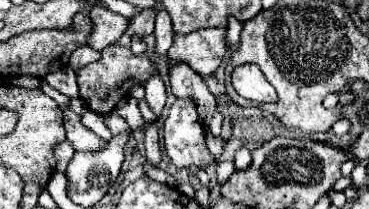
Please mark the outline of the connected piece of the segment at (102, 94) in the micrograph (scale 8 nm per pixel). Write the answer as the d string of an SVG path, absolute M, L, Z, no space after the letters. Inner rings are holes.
M114 44L114 46L108 46L108 48L102 50L102 58L98 62L92 62L92 64L84 66L82 70L76 72L76 76L78 76L80 96L88 104L88 108L96 114L108 114L116 108L120 98L128 96L134 86L144 84L156 72L158 72L156 66L152 64L152 60L146 54L134 56L130 48Z

